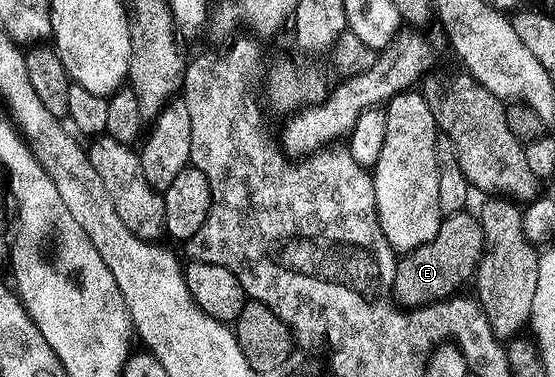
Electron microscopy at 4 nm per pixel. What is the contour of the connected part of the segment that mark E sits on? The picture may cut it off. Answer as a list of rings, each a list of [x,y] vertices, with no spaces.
[[[464,210],[444,217],[437,234],[429,243],[423,243],[398,259],[393,288],[396,301],[402,307],[412,308],[448,299],[460,289],[457,288],[461,284],[459,274],[471,276],[476,273],[485,249],[485,234],[476,215],[469,215]]]

